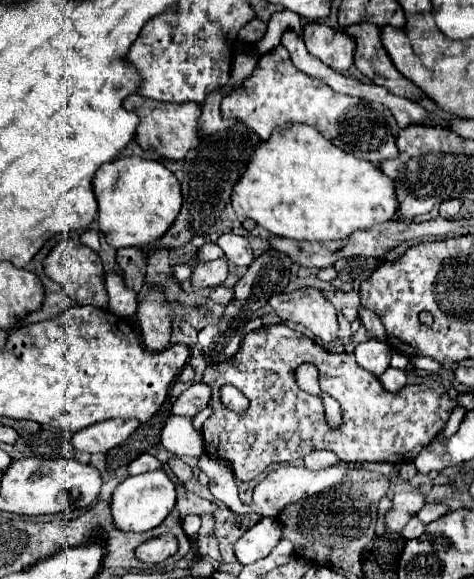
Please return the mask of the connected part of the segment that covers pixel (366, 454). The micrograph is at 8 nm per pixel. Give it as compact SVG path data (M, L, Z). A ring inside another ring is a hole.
M285 324L263 326L255 332L249 332L237 356L231 358L225 364L225 368L207 370L203 376L203 382L211 386L211 392L219 392L221 386L231 384L249 398L249 408L245 412L213 408L211 418L203 424L207 454L215 460L229 462L233 466L233 474L241 482L255 480L271 464L287 464L297 458L305 458L307 454L315 450L331 450L339 456L341 462L361 462L361 464L363 462L389 462L389 464L411 462L445 428L451 416L451 410L457 406L457 402L451 402L447 398L443 384L437 380L433 384L431 382L409 384L399 392L389 392L381 386L381 382L373 374L357 366L353 354L331 354L323 346L313 342L311 338L303 336L301 332ZM301 362L311 362L317 366L321 390L333 396L341 404L343 422L337 428L331 428L327 424L321 396L311 396L299 390L297 384L293 382L293 372Z

